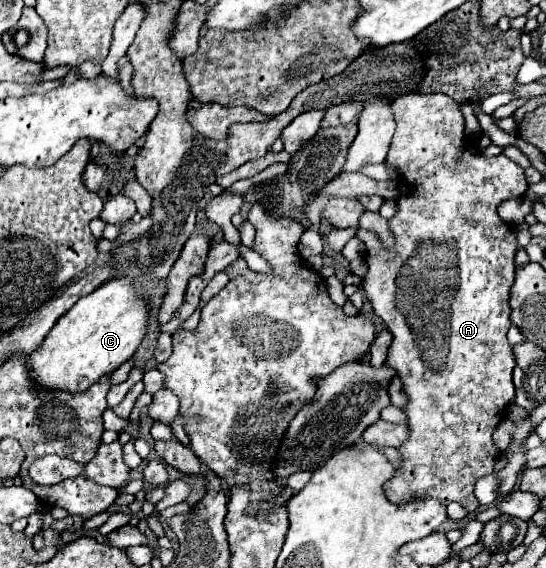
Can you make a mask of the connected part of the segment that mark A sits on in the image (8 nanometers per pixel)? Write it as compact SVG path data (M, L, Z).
M410 91L402 97L396 97L392 103L392 111L394 111L394 119L396 119L396 133L386 157L386 163L394 163L398 167L398 171L402 173L400 181L398 181L398 211L396 215L388 221L390 223L390 231L394 235L394 251L384 251L382 243L378 243L378 235L370 235L370 231L366 229L358 229L356 237L366 245L366 263L368 263L368 273L364 277L364 291L368 301L372 303L374 311L384 319L388 331L394 335L390 351L388 351L388 365L394 367L404 383L404 391L408 393L408 407L404 409L408 415L408 427L410 427L410 439L398 447L398 451L404 457L402 467L396 467L396 475L384 485L386 497L392 503L406 503L412 497L436 497L442 503L460 503L468 513L478 509L478 499L474 495L474 483L482 477L482 475L490 475L494 469L494 461L498 457L498 449L494 447L492 441L492 433L496 429L496 425L502 421L508 405L514 399L514 385L512 385L512 371L516 367L514 363L514 353L512 347L506 339L506 333L510 329L510 287L514 283L514 255L520 249L518 241L516 241L516 231L512 229L512 225L504 223L498 217L498 205L506 199L518 199L524 197L528 183L524 177L524 169L520 165L516 165L514 161L510 161L504 154L494 157L486 157L481 152L468 149L464 143L464 117L460 113L458 103L454 103L454 99L450 99L448 95L422 95L418 91Z

